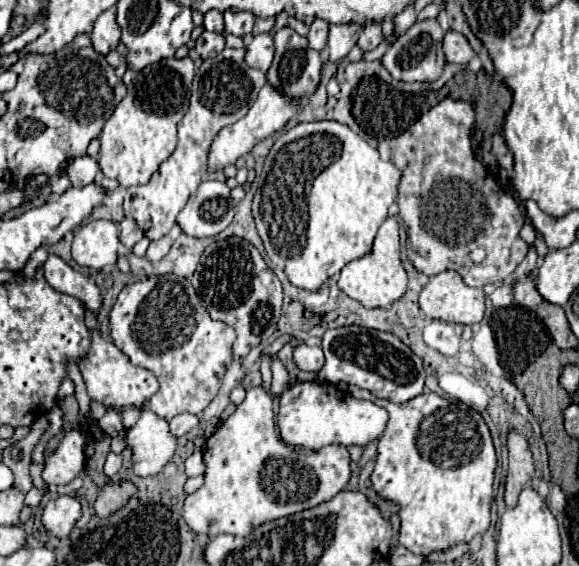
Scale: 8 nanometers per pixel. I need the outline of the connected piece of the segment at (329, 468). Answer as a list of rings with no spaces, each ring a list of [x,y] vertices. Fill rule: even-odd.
[[[251,388],[247,390],[247,398],[237,406],[237,410],[209,436],[203,452],[207,466],[205,482],[199,490],[187,495],[183,502],[183,518],[187,526],[197,534],[207,534],[209,538],[217,534],[249,536],[251,528],[327,502],[347,486],[351,476],[351,460],[347,448],[341,444],[331,444],[311,454],[295,452],[293,446],[287,446],[277,436],[271,406],[273,400],[263,388]]]

